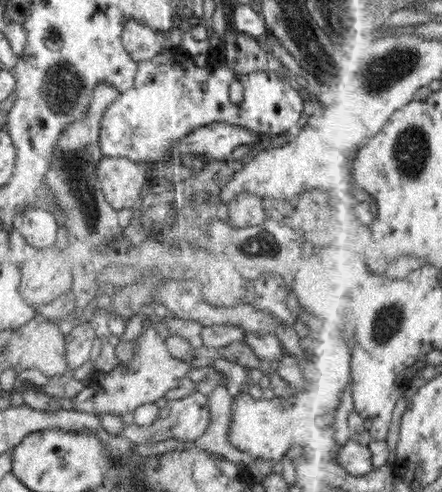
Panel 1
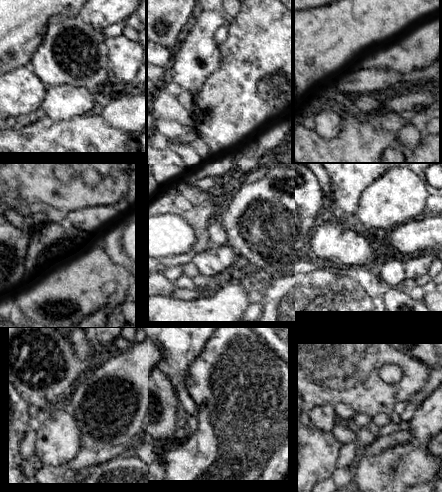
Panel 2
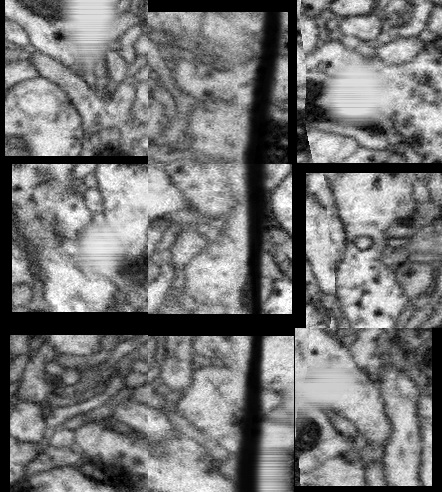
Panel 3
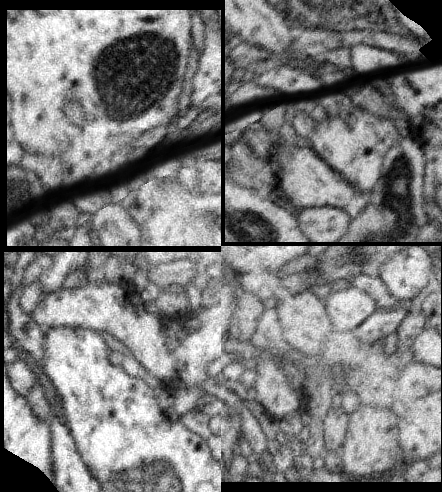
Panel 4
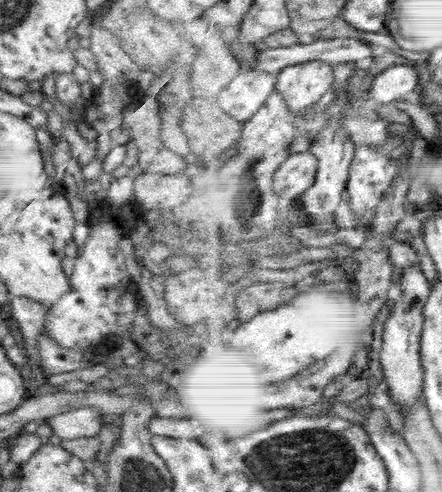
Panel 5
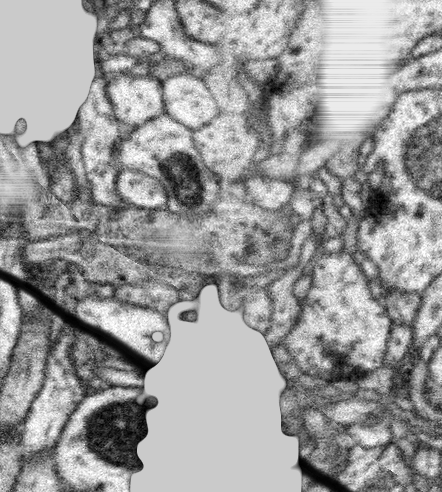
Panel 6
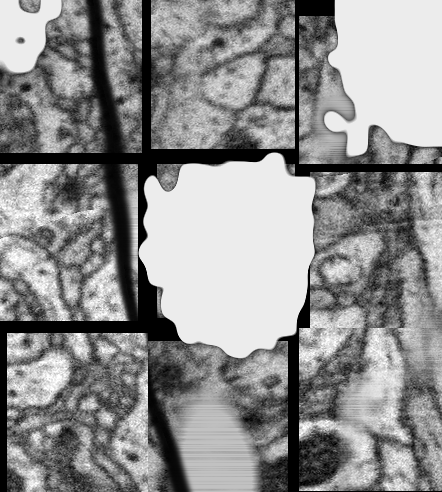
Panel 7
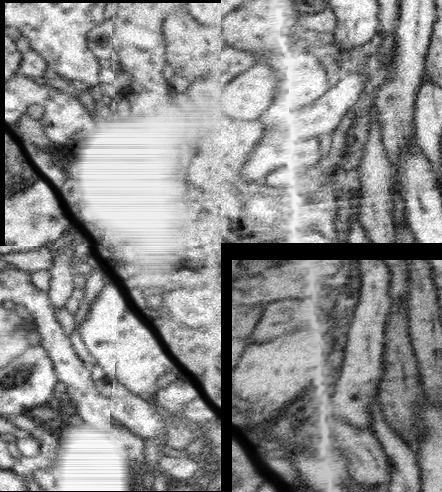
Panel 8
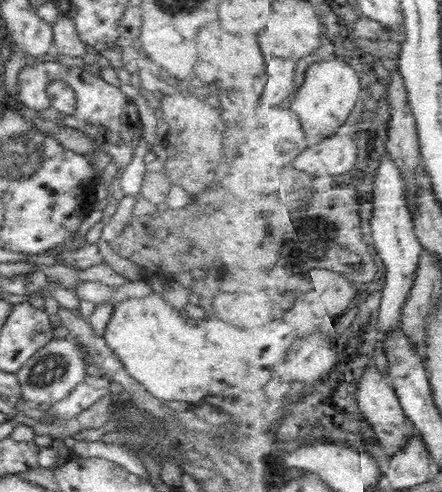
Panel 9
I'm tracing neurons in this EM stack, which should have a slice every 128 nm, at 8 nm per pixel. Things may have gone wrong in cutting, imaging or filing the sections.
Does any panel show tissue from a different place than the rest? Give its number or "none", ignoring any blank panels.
2

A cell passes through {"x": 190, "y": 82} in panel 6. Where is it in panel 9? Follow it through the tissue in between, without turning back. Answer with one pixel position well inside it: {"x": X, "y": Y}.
{"x": 277, "y": 81}

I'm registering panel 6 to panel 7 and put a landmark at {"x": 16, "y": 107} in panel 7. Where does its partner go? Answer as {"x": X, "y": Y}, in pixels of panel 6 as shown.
{"x": 428, "y": 131}

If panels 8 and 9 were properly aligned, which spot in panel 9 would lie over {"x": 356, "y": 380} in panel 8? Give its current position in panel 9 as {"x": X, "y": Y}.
{"x": 389, "y": 362}

